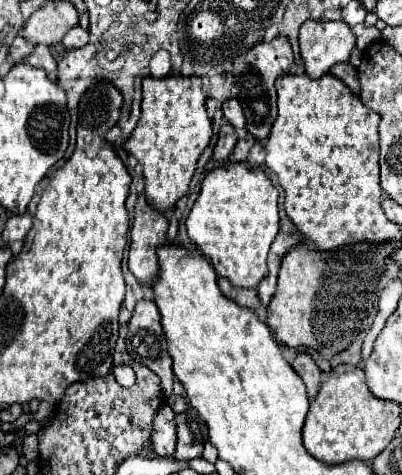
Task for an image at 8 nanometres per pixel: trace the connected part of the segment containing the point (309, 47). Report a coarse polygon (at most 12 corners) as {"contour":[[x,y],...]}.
{"contour":[[305,21],[299,49],[317,79],[349,61],[357,37],[345,21]]}

